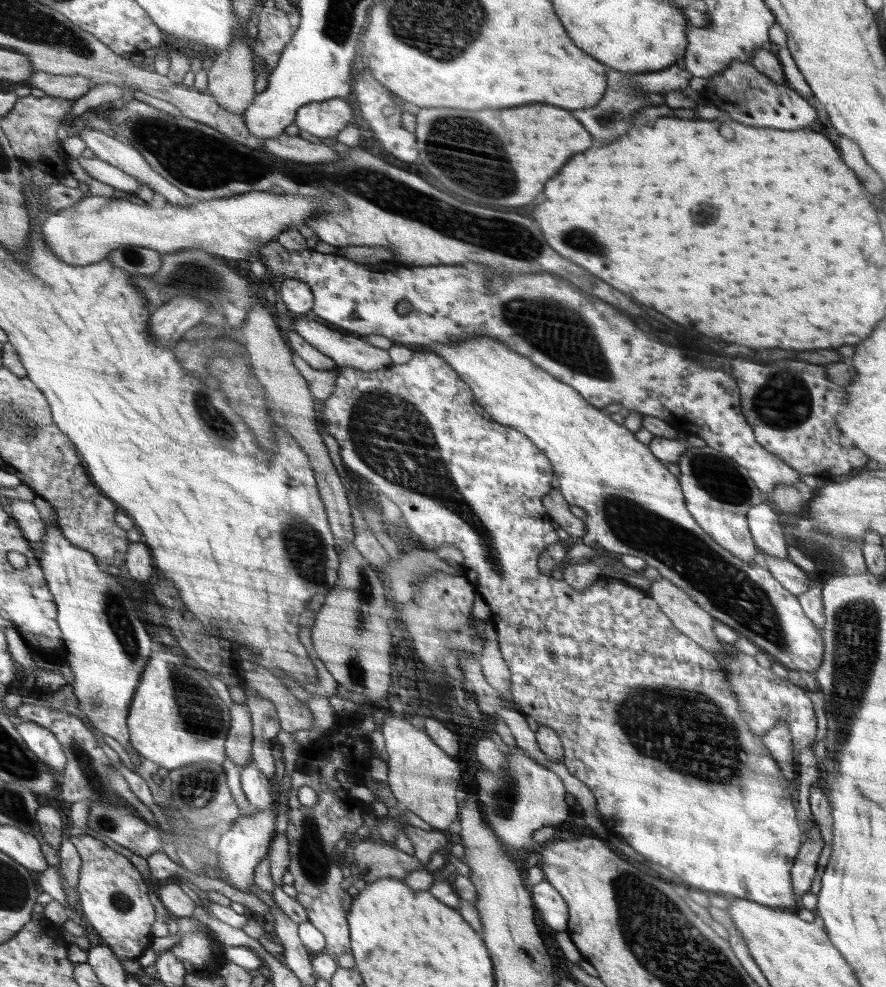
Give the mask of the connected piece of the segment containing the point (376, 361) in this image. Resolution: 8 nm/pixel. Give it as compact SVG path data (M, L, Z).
M291 315L291 329L296 331L300 338L316 348L322 354L332 358L338 367L352 367L362 371L376 371L393 364L389 353L382 348L358 338L342 338L338 331L328 330L326 326L310 320L300 320Z

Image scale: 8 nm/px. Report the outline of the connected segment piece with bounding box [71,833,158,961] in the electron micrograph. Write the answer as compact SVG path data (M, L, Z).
M87 833L71 838L83 857L79 892L83 913L95 930L114 949L120 961L138 960L154 944L156 906L150 900L150 888L142 872L126 856Z

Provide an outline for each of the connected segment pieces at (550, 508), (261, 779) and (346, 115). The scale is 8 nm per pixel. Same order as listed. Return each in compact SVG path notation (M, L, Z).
M559 489L550 490L541 499L546 512L556 522L557 526L562 530L566 530L570 536L583 536L586 532L586 525L583 519L579 519L570 511L570 504L566 502Z
M255 762L242 767L240 771L247 801L256 807L257 811L270 809L278 800L278 795L273 793L273 786L268 776L259 769Z
M329 98L320 102L311 102L298 110L294 124L300 131L326 139L336 137L340 130L348 126L352 118L352 108L342 98Z

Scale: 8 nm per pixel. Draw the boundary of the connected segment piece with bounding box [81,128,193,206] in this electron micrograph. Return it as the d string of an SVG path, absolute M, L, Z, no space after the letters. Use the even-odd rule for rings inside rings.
M86 128L81 138L87 146L101 159L119 166L128 174L135 176L142 184L148 184L155 192L162 194L168 202L176 206L192 206L186 193L173 185L164 175L152 169L145 156L132 145L124 144L115 136L106 132Z

